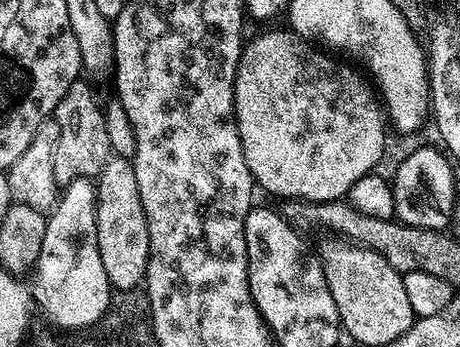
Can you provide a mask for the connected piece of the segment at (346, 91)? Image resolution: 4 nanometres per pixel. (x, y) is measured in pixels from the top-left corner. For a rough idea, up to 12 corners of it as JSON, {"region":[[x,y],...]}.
{"region":[[291,29],[240,52],[253,183],[339,202],[384,154],[359,69]]}

